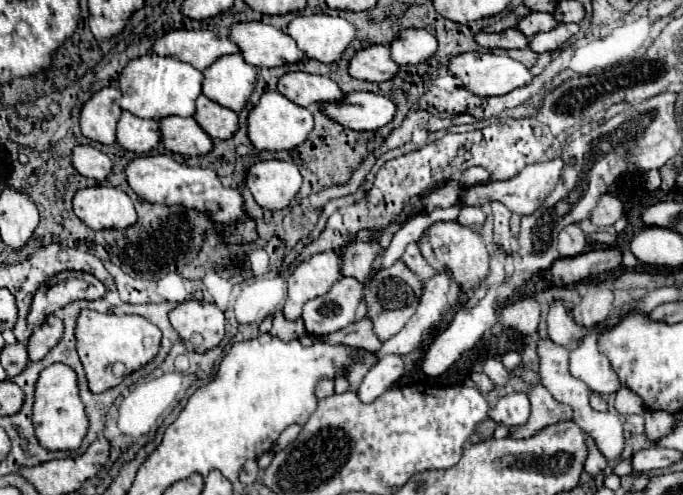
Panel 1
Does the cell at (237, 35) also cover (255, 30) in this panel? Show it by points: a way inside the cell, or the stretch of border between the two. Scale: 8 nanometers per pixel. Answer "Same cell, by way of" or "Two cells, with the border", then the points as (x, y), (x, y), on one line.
Same cell, by way of (243, 30)

